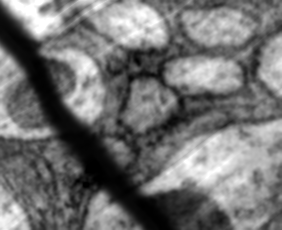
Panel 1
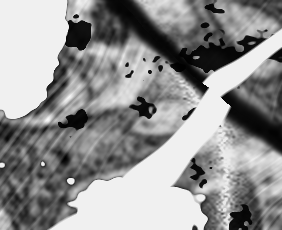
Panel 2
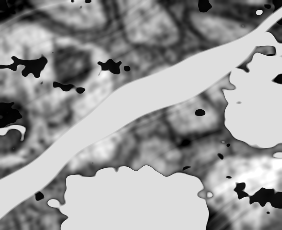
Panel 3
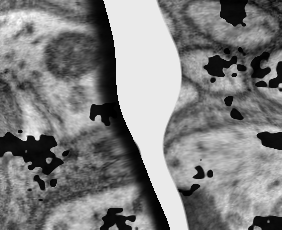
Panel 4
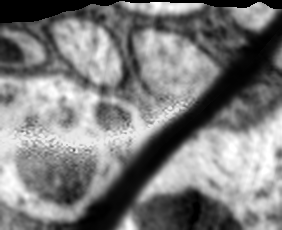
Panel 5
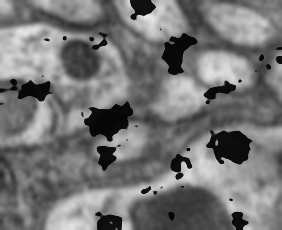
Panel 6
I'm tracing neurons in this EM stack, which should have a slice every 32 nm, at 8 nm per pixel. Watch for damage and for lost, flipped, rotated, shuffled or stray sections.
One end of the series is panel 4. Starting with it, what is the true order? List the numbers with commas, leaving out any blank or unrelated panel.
4, 6, 1, 2, 3, 5

